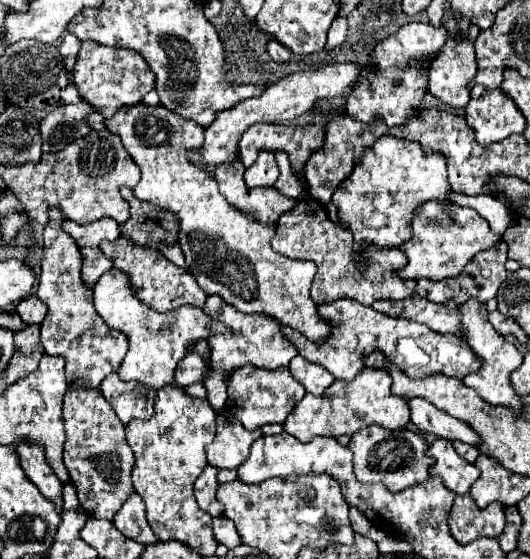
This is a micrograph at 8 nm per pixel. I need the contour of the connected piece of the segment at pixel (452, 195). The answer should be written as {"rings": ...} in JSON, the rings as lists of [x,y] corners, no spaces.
{"rings":[[[449,192],[449,200],[459,204],[459,206],[469,206],[469,208],[475,208],[483,218],[487,218],[489,226],[493,228],[493,232],[499,232],[503,234],[505,228],[511,224],[511,212],[509,208],[499,202],[497,198],[489,196],[489,194],[479,194],[479,196],[467,196],[467,194],[459,194],[459,192]]]}

